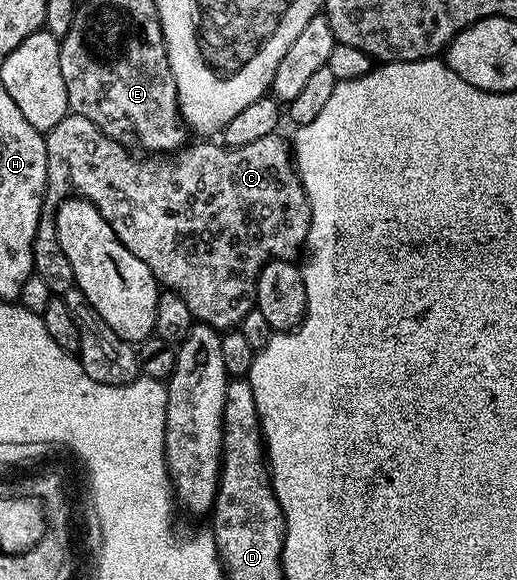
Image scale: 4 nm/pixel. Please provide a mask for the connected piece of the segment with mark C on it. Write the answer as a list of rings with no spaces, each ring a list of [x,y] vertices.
[[[67,113],[64,119],[60,119],[60,123],[56,123],[56,127],[52,127],[50,132],[45,134],[48,175],[46,176],[46,200],[42,203],[40,223],[36,227],[36,235],[34,236],[34,273],[44,275],[54,287],[74,285],[74,275],[68,275],[70,264],[67,263],[66,257],[58,246],[54,214],[60,202],[65,201],[67,197],[71,195],[84,197],[98,208],[100,215],[104,215],[104,219],[112,227],[112,231],[116,231],[118,237],[191,237],[192,243],[198,244],[198,305],[188,305],[188,311],[194,316],[195,322],[210,325],[211,328],[219,331],[233,330],[241,324],[250,309],[255,308],[254,285],[258,282],[258,272],[262,266],[267,261],[297,258],[297,253],[299,256],[300,250],[306,244],[306,236],[310,230],[310,204],[306,198],[302,181],[298,178],[298,171],[294,168],[291,146],[288,144],[287,138],[285,141],[284,138],[278,136],[277,132],[269,133],[264,135],[264,139],[256,139],[256,143],[248,143],[244,147],[236,147],[235,149],[228,149],[221,143],[215,143],[215,145],[193,145],[190,143],[181,149],[174,150],[173,153],[141,157],[135,155],[118,141],[112,140],[108,135],[104,135],[104,131],[100,131],[100,127],[96,127],[96,123],[92,123],[92,119],[84,119],[78,113]]]

